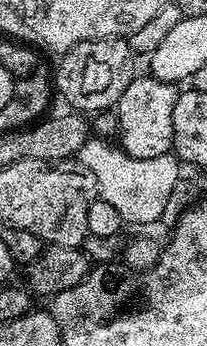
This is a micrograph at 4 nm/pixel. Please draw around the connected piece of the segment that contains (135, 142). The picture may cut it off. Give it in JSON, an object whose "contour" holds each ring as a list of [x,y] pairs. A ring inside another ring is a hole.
{"contour":[[[152,75],[134,76],[132,83],[123,91],[117,100],[116,136],[121,137],[119,148],[135,159],[155,159],[155,155],[163,155],[173,148],[173,128],[171,115],[175,115],[175,99],[179,89],[172,81],[160,81]]]}

